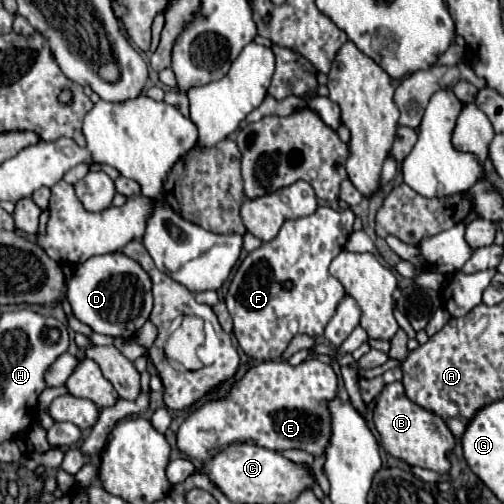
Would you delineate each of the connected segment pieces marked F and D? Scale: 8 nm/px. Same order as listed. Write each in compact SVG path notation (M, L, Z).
M319 207L313 215L285 221L279 235L273 241L263 243L259 249L251 251L245 261L239 265L231 285L229 293L225 297L229 315L233 319L233 333L239 341L239 347L257 361L269 361L269 359L279 359L283 355L283 349L289 345L293 335L305 333L313 339L319 339L323 335L323 329L327 321L333 317L335 307L343 299L345 291L343 285L327 271L329 263L333 257L337 257L345 243L347 237L353 231L355 223L355 213L351 209L345 211L335 211L329 207Z
M123 253L97 255L77 267L67 285L67 299L73 315L89 325L95 333L119 339L133 339L135 333L149 319L153 297L151 281L137 261L131 261Z

